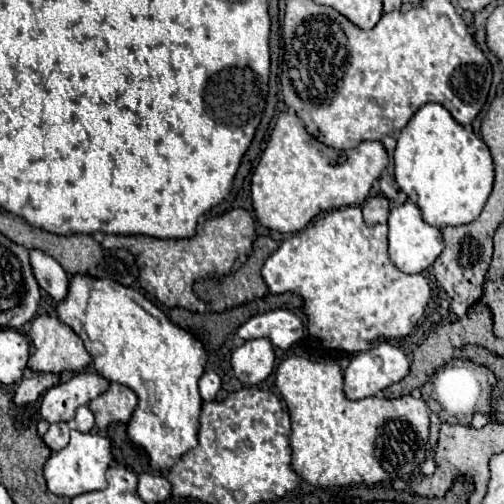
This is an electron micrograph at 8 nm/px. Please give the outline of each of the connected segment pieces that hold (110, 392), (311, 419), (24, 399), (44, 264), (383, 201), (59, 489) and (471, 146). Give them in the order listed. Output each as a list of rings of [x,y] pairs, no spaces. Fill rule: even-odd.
[[[111,382],[109,388],[103,394],[99,394],[93,402],[89,402],[87,406],[95,416],[97,428],[103,430],[111,422],[129,422],[137,406],[137,396],[133,394],[131,388]]]
[[[301,356],[285,358],[275,372],[275,384],[287,404],[291,416],[291,466],[305,482],[313,486],[345,486],[345,484],[377,484],[385,480],[409,478],[427,456],[429,412],[423,398],[377,398],[377,400],[347,400],[343,394],[343,372],[331,362],[311,362]]]
[[[21,378],[15,390],[15,404],[35,402],[45,390],[59,384],[59,378]]]
[[[31,250],[31,266],[35,272],[35,278],[39,286],[51,296],[55,304],[65,300],[67,288],[69,288],[69,276],[59,266],[59,262],[41,250]]]
[[[375,196],[369,198],[363,206],[363,220],[373,226],[373,224],[387,224],[387,216],[389,216],[389,200],[385,196]]]
[[[73,430],[69,444],[63,450],[53,452],[43,466],[47,488],[57,496],[67,496],[67,498],[75,498],[75,496],[85,494],[85,492],[103,490],[107,486],[105,472],[109,468],[111,458],[113,456],[111,456],[109,438],[103,438],[99,434],[91,434],[91,432],[83,434],[83,432]]]
[[[425,104],[413,114],[397,138],[393,160],[397,186],[409,196],[413,204],[419,206],[423,220],[435,228],[473,222],[481,214],[493,188],[493,158],[487,144],[473,132],[467,132],[459,122],[455,122],[441,104]]]

